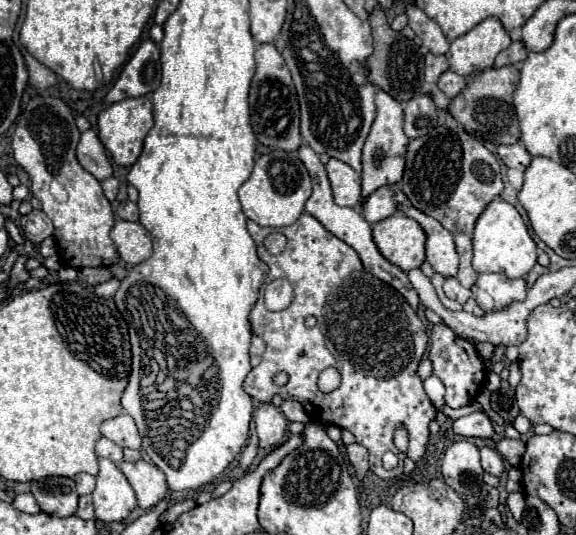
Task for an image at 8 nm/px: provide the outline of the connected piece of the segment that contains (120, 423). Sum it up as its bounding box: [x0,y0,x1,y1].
[100,415,140,449]

